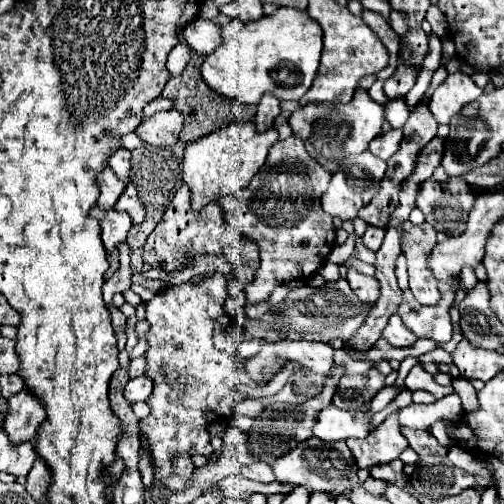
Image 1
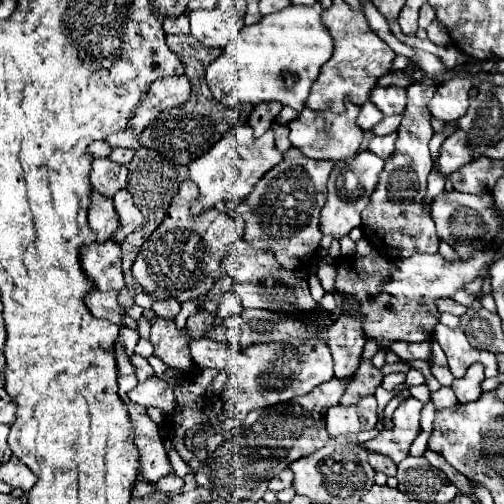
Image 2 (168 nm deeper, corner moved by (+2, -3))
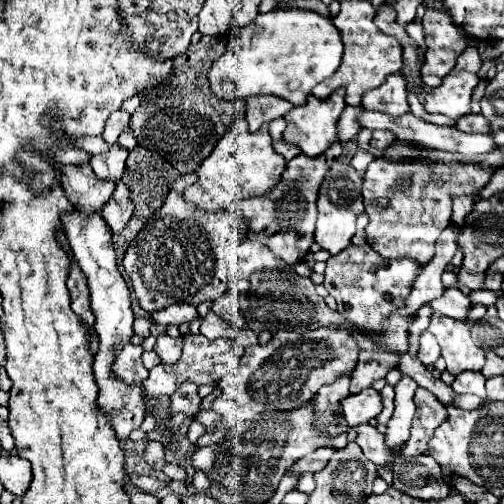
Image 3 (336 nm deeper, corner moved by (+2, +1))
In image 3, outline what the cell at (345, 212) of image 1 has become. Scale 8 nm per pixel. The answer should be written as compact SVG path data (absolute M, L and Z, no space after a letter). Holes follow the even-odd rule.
M337 160L331 166L331 170L325 174L325 180L319 188L319 198L317 198L319 214L317 214L313 238L331 256L345 250L351 244L351 238L355 236L355 220L363 212L363 198L361 198L363 178L349 164L343 164L343 162L349 162L349 160Z

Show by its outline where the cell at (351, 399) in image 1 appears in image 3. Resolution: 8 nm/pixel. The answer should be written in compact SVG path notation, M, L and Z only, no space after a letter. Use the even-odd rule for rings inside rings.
M361 352L359 364L351 376L351 394L357 394L363 388L369 388L379 378L385 378L385 374L393 370L397 364L399 364L399 358L395 354Z

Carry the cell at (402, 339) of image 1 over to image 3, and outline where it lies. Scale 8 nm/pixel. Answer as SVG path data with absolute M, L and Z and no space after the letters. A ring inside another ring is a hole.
M427 332L427 334L421 336L419 360L421 360L425 366L433 366L437 358L439 358L439 344L437 344L437 340Z

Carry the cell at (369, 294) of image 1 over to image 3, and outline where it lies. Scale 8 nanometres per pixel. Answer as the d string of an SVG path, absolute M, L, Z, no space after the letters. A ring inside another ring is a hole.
M341 376L335 384L331 386L323 386L317 396L315 396L315 426L317 428L341 428L341 432L347 432L349 426L345 424L343 416L341 416L341 400L349 396L349 376Z

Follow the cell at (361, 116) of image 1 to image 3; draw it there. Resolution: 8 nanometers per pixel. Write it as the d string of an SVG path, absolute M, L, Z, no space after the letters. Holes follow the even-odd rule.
M338 88L337 92L333 92L329 98L319 100L315 96L309 96L307 98L307 104L305 106L294 107L287 114L285 114L285 122L287 122L287 128L283 132L283 138L289 142L289 144L295 144L303 150L303 154L307 156L319 156L323 154L329 144L337 142L337 120L339 120L339 114L343 112L345 108L345 89Z

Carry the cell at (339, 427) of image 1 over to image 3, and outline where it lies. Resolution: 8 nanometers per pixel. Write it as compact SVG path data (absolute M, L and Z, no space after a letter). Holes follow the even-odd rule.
M365 388L359 394L351 394L341 402L343 418L349 426L359 426L371 422L381 412L381 396L373 388Z

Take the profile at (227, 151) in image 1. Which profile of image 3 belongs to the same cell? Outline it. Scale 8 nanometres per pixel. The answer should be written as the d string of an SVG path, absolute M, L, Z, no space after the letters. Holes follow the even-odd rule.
M245 118L235 120L231 124L227 134L217 142L211 156L205 158L197 168L199 182L195 182L183 192L185 200L193 202L201 210L217 212L231 202L239 202L253 196L265 196L273 190L273 186L279 184L287 162L281 154L273 150L267 126L261 126L259 132L249 132L247 128L249 126L245 124Z

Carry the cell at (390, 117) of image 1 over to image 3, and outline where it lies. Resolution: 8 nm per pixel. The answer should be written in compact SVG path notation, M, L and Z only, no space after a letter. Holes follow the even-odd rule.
M347 106L343 110L343 114L339 116L339 140L341 140L341 144L353 140L355 134L361 132L361 126L359 126L359 120L357 120L359 114L361 114L361 108Z

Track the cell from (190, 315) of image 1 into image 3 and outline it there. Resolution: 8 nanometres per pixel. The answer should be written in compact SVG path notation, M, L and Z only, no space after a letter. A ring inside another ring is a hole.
M163 334L157 338L157 344L153 350L159 354L163 364L175 364L181 358L181 346L183 346L181 338L171 338Z

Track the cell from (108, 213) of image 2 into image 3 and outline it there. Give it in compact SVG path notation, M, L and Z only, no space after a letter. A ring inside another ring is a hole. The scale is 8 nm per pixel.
M89 164L61 166L61 186L67 200L83 214L99 212L115 190L113 180L97 180Z

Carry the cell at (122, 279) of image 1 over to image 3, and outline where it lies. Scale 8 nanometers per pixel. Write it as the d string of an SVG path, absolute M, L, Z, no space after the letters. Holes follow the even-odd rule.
M119 182L113 196L105 202L105 208L101 208L101 216L105 218L111 232L117 234L125 228L131 214L133 214L133 202L129 198L129 190L123 182Z

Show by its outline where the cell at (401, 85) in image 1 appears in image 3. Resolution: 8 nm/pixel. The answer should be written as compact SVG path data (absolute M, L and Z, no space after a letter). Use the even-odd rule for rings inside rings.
M401 74L389 76L389 80L381 84L381 88L375 88L373 92L367 92L363 96L363 106L367 110L385 112L391 116L403 116L405 112L409 112L405 78Z

